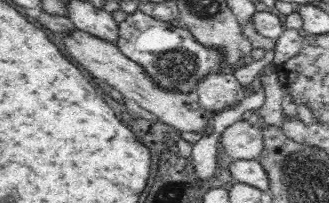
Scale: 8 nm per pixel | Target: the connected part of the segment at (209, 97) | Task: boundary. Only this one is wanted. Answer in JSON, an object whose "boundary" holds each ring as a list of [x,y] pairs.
{"boundary":[[[223,71],[208,73],[196,85],[194,97],[210,113],[234,107],[245,98],[241,83],[235,80],[233,74]]]}

